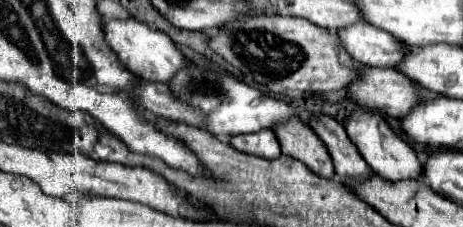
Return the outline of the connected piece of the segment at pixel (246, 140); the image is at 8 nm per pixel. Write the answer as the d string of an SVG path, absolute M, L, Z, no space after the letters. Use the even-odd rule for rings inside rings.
M263 129L259 133L247 133L231 137L229 141L237 151L257 155L263 159L275 159L281 155L281 147L277 141L277 135L271 129Z

